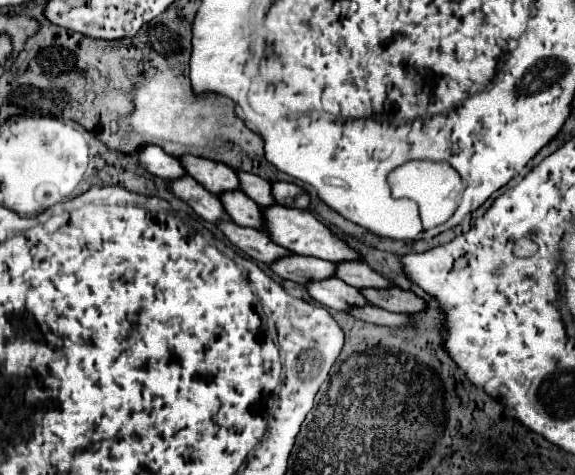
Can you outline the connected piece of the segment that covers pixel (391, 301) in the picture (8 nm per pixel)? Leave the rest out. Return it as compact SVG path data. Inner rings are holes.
M395 286L391 288L363 288L361 294L367 298L369 304L379 306L389 312L403 312L403 314L413 314L425 308L423 300L417 298L413 292L403 292Z

